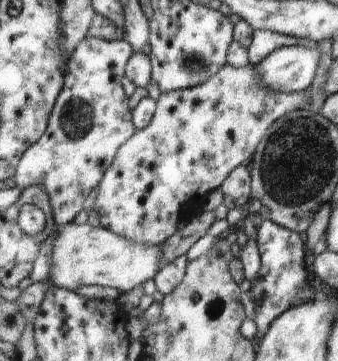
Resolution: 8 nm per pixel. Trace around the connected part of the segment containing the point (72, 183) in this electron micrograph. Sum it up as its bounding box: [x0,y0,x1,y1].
[16,35,137,228]

